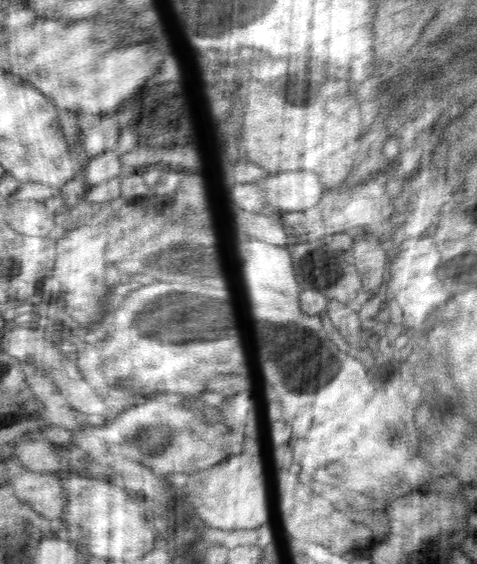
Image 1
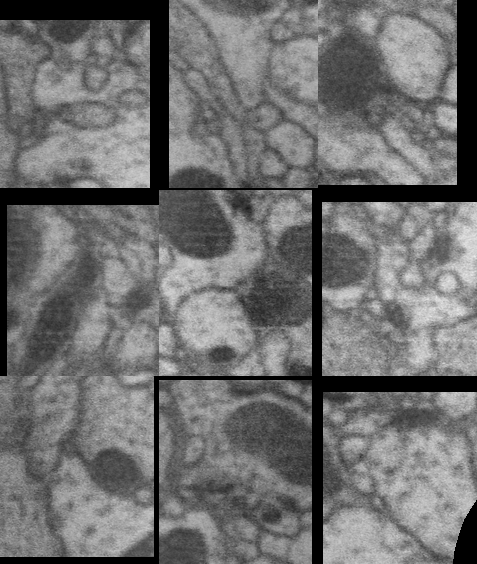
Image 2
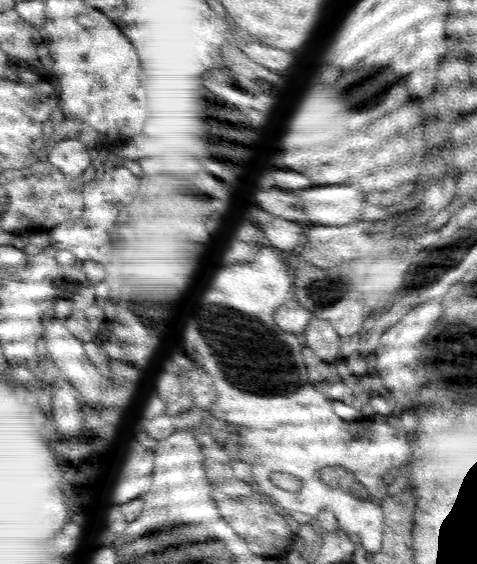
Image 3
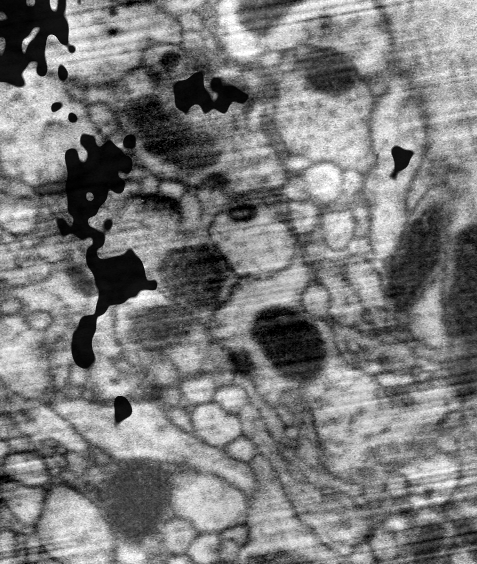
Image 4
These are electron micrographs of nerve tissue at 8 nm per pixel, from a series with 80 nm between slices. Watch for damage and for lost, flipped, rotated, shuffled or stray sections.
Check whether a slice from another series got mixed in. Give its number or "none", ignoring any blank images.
none

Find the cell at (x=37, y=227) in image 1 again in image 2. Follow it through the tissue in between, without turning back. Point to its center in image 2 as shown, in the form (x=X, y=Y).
(x=455, y=397)

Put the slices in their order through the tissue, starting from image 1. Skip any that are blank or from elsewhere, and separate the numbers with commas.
1, 3, 2, 4

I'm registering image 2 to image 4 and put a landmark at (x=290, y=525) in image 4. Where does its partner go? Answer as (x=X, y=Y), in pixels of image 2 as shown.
(x=226, y=34)

